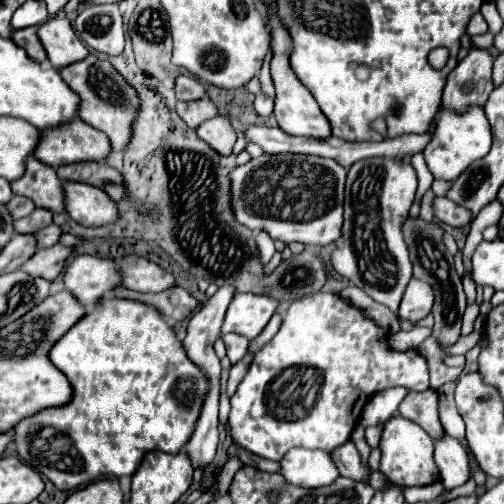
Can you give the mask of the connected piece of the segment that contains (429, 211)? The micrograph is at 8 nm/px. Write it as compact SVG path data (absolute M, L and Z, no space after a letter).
M432 189L428 190L424 195L421 207L420 207L420 217L425 221L432 221L434 219L433 214L433 200L435 198L435 194Z

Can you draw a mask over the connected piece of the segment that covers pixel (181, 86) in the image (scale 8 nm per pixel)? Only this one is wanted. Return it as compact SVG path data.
M179 76L175 82L175 96L177 100L189 102L189 100L201 100L207 96L205 86L193 78L193 76Z

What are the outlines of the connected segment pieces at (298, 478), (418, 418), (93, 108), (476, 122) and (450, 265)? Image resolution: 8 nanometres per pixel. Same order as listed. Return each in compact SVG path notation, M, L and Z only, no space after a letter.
M291 448L279 464L279 474L285 478L285 482L299 488L329 486L339 476L331 456L321 450Z
M427 388L423 392L409 392L399 404L399 414L419 424L433 440L439 440L445 432L439 422L437 402L439 402L439 394L433 388Z
M87 56L85 60L63 66L59 74L67 82L67 86L81 98L77 112L79 118L89 126L105 132L115 152L125 150L125 144L129 140L129 124L137 114L137 94L125 82L125 78L119 76L119 72L111 68L111 64L105 58L95 58L95 56Z
M469 106L465 112L455 112L449 108L443 108L437 120L437 130L429 142L429 146L423 150L425 162L437 180L455 180L473 160L479 160L489 152L491 134L489 134L489 122L479 106Z
M407 218L403 232L405 232L405 242L407 242L409 254L411 254L413 276L419 278L419 280L425 280L435 290L435 304L433 304L435 326L433 326L433 336L437 338L441 350L445 352L447 348L451 348L461 338L461 318L463 318L463 312L465 312L465 306L467 306L461 278L459 278L459 274L455 270L453 256L447 252L445 244L441 242L441 234L443 234L441 228L437 228L435 224L425 224L419 218L417 220Z

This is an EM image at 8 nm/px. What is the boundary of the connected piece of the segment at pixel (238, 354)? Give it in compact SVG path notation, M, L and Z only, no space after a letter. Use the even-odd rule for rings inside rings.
M223 334L223 340L225 340L225 348L227 348L227 358L233 364L237 364L247 354L249 340L245 340L245 336L241 336L241 334Z

